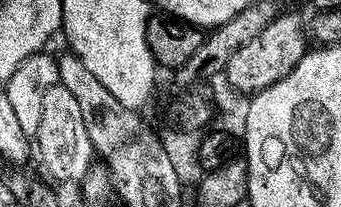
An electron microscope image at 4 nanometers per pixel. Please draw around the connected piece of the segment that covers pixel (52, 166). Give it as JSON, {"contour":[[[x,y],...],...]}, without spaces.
{"contour":[[[60,83],[52,86],[52,90],[44,94],[40,130],[36,137],[36,156],[42,159],[51,181],[81,182],[90,173],[96,160],[94,147],[88,138],[88,129],[84,126],[84,118],[80,114],[80,105],[76,103],[76,97],[69,90],[64,90],[64,86]]]}

